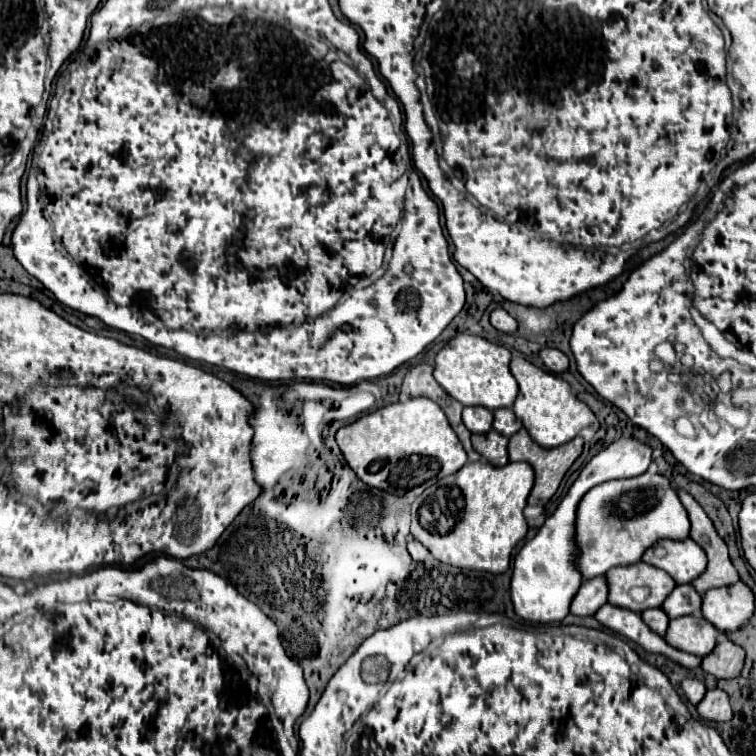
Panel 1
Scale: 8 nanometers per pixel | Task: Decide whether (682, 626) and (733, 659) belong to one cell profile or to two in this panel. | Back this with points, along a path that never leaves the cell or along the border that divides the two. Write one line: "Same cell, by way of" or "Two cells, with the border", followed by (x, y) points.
Two cells, with the border (702, 658), (705, 655), (710, 655), (714, 651), (715, 645), (718, 641), (719, 633)

